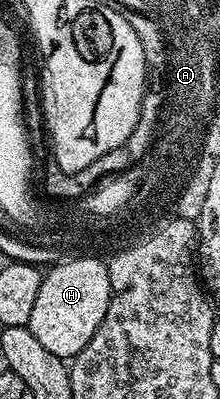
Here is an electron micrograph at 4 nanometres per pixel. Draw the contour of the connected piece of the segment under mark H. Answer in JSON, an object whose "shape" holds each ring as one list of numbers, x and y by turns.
{"shape":[[94,257,63,259,51,264,42,274,40,291,32,306,30,330,52,355,72,359,96,335,110,302,110,269,107,262]]}

